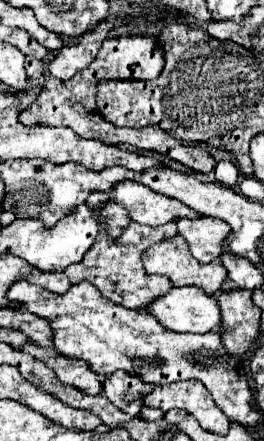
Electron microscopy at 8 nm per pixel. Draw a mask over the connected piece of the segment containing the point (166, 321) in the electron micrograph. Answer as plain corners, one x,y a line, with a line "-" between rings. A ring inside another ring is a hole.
174,286
166,296
152,300
146,310
164,328
170,328
174,332
206,334
218,328
222,320
218,302
194,286

